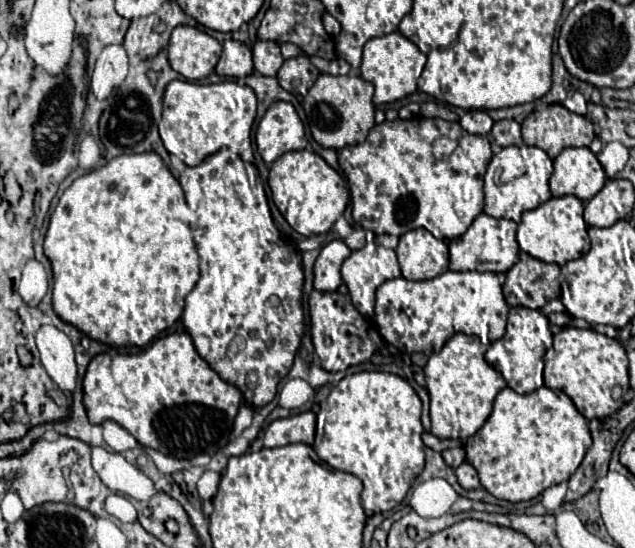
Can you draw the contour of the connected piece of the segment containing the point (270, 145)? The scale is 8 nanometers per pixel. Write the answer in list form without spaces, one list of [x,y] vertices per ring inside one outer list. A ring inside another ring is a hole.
[[[277,101],[257,125],[255,131],[257,151],[265,163],[273,163],[287,151],[299,151],[307,147],[303,123],[291,103]]]

